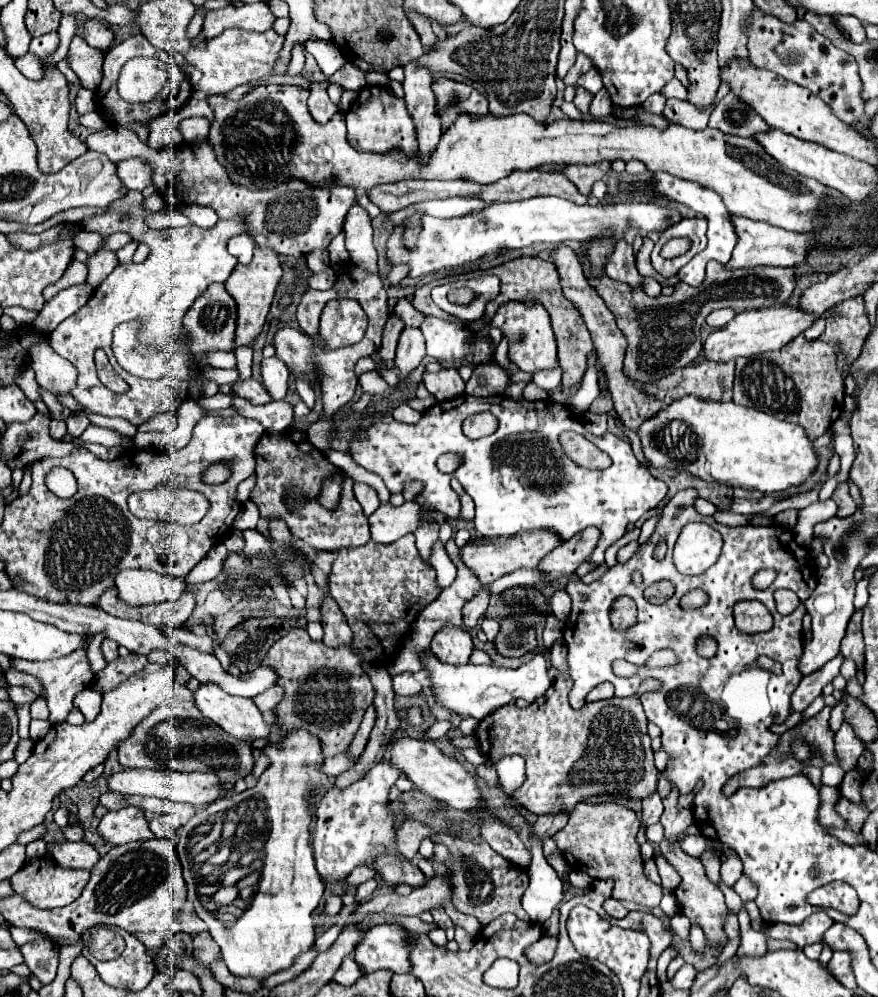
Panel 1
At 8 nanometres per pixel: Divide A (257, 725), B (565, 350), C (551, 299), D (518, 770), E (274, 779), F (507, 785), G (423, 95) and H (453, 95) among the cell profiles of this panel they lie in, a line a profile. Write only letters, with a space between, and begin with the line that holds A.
A
B C
D F
E
G
H

